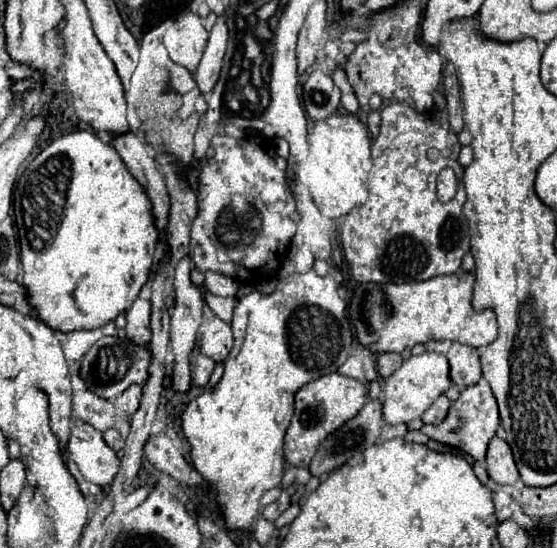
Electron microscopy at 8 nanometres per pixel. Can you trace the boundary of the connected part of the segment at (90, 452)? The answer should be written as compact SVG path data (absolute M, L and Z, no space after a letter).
M74 422L68 440L68 452L78 464L82 476L100 488L112 484L118 474L120 458L104 442L102 432L92 428L86 422Z

